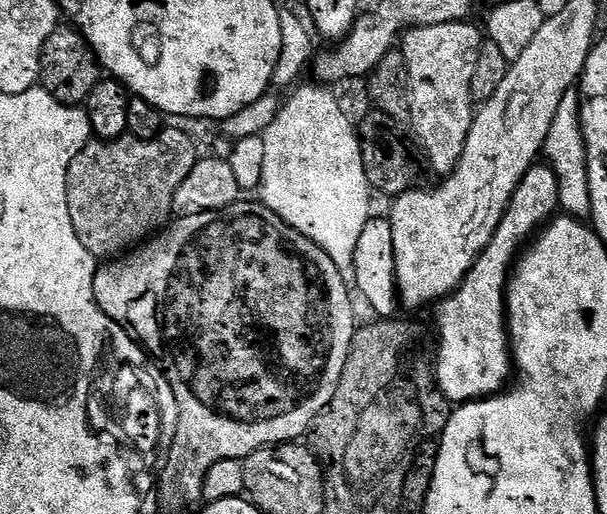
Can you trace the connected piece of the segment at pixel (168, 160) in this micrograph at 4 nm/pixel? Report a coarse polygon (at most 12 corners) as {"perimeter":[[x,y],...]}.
{"perimeter":[[181,131],[91,140],[68,215],[95,259],[171,220],[199,161]]}

